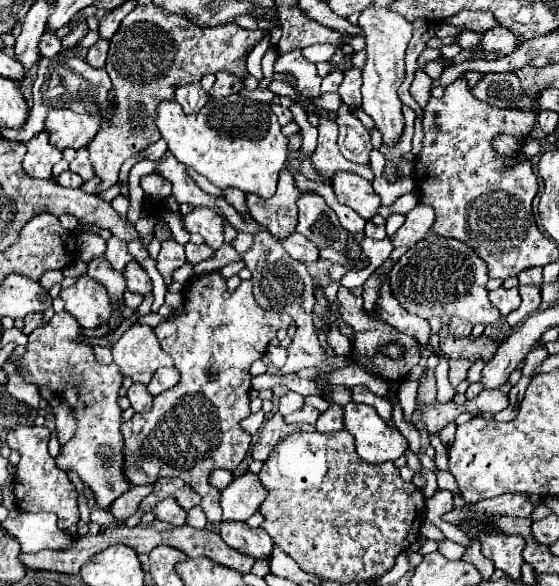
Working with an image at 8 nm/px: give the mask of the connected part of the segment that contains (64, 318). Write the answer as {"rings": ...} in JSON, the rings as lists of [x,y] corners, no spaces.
{"rings":[[[64,310],[54,314],[48,324],[28,334],[28,346],[20,356],[22,370],[18,370],[18,374],[28,384],[48,386],[72,408],[76,418],[76,432],[66,444],[62,444],[60,454],[56,456],[56,464],[60,470],[80,476],[100,510],[112,510],[112,502],[132,488],[122,466],[124,438],[120,432],[122,408],[118,406],[122,374],[118,366],[98,364],[94,348],[86,342],[80,342],[80,330],[82,328],[78,328],[78,320],[74,320],[70,312]]]}

